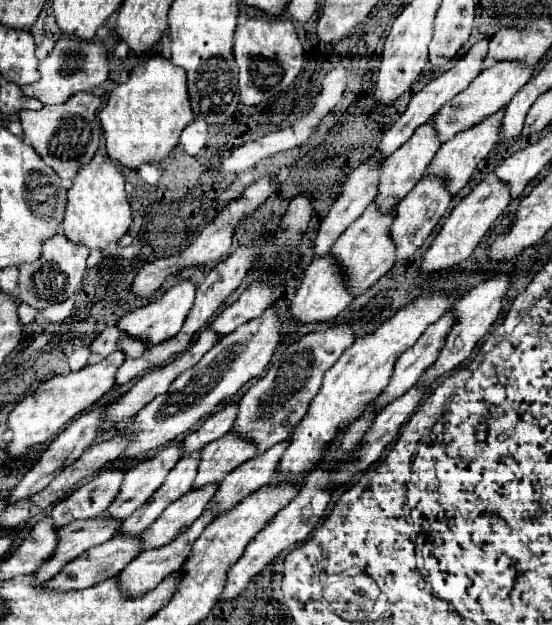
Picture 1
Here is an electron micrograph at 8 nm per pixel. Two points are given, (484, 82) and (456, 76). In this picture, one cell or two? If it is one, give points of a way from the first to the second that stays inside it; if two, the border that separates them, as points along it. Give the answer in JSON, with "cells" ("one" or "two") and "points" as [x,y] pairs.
{"cells":"two","points":[[432,123],[433,117],[454,96],[466,90],[481,71]]}

